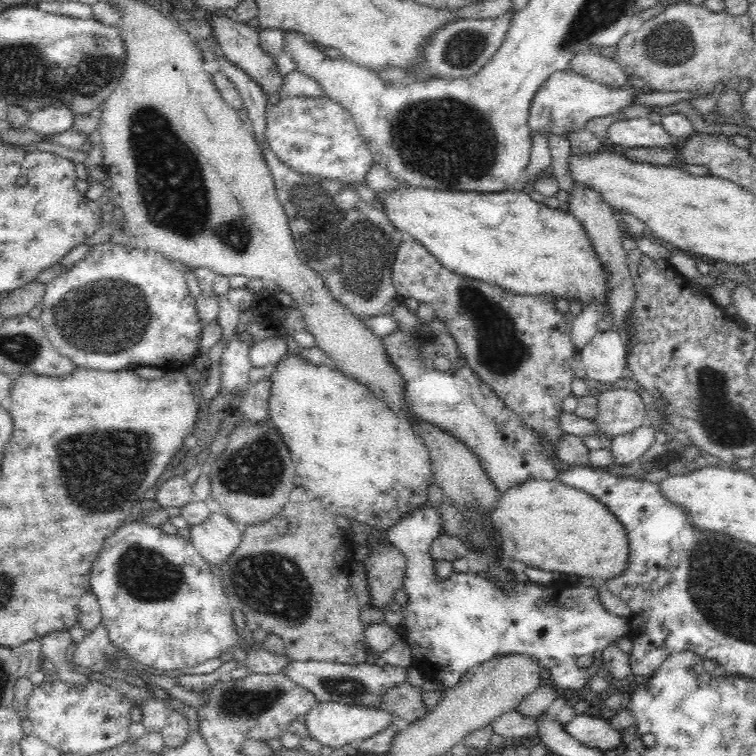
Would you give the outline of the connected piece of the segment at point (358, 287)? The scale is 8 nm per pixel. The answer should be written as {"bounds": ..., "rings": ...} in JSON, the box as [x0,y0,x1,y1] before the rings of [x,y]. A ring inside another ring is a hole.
{"bounds":[216,58,406,315],"rings":[[[224,58],[216,60],[242,97],[244,114],[251,120],[252,134],[270,169],[278,200],[288,217],[296,255],[310,270],[320,274],[332,297],[355,315],[391,314],[402,299],[394,287],[391,266],[406,234],[394,229],[380,208],[362,200],[354,188],[339,180],[300,174],[278,159],[270,151],[265,137],[266,109],[271,100],[244,70]]]}

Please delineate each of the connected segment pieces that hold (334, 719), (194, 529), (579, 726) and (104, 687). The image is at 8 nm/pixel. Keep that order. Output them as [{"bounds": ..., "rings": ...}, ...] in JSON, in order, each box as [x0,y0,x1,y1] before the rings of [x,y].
[{"bounds":[303,701,397,749],"rings":[[[317,701],[304,716],[303,721],[308,732],[320,742],[321,746],[330,746],[330,748],[335,749],[342,748],[353,740],[370,738],[374,734],[386,730],[393,722],[397,722],[397,719],[380,706]]]},{"bounds":[185,512,241,566],"rings":[[[214,512],[206,522],[190,526],[185,534],[209,566],[222,566],[241,544],[241,529],[223,513]]]},{"bounds":[564,714,621,751],"rings":[[[578,714],[564,724],[565,731],[584,746],[602,751],[621,749],[620,730],[610,727],[607,719]]]},{"bounds":[27,679,132,755],"rings":[[[57,679],[55,682],[44,681],[32,689],[27,702],[27,718],[31,720],[33,733],[46,744],[60,752],[88,755],[114,748],[131,738],[128,727],[132,723],[130,720],[132,707],[132,701],[122,696],[108,683],[91,681],[83,686],[68,684]]]}]

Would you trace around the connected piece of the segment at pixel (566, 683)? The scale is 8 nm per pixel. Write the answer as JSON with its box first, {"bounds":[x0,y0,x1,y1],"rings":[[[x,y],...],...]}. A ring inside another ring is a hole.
{"bounds":[383,505,628,696],"rings":[[[421,505],[406,514],[383,536],[398,548],[408,561],[405,570],[403,589],[408,595],[408,604],[403,608],[406,627],[403,637],[412,652],[413,668],[416,668],[428,681],[438,681],[450,688],[460,682],[462,675],[487,660],[510,655],[526,655],[538,661],[540,667],[549,673],[550,684],[562,696],[577,693],[603,666],[603,650],[608,644],[619,641],[628,635],[627,617],[619,617],[604,607],[596,588],[591,586],[548,586],[537,582],[510,582],[501,586],[476,573],[453,573],[446,580],[434,577],[435,561],[430,555],[432,541],[442,534],[441,518],[431,505]],[[580,656],[592,656],[594,662],[588,668],[579,668],[576,661]]]}

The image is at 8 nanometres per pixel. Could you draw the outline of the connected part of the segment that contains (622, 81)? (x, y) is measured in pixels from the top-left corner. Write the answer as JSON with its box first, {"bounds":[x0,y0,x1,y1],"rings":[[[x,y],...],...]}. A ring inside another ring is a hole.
{"bounds":[570,50,632,88],"rings":[[[591,50],[576,54],[571,60],[570,70],[602,86],[632,88],[629,76],[622,71],[619,64],[610,57],[600,56],[599,53]]]}

